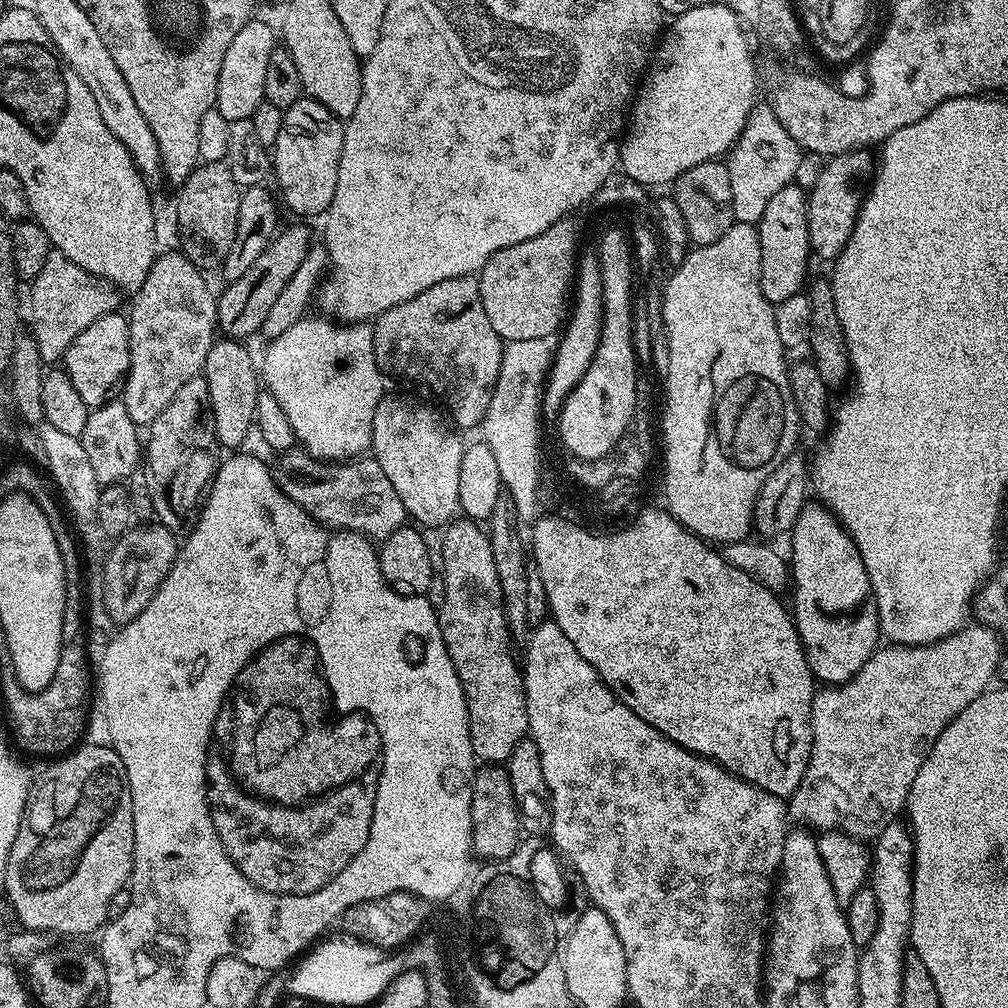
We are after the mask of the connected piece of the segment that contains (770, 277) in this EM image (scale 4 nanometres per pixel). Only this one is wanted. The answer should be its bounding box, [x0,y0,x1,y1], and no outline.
[758,182,812,306]

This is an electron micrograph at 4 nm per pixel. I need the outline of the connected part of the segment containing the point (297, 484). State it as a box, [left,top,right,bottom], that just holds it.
[276,468,408,540]

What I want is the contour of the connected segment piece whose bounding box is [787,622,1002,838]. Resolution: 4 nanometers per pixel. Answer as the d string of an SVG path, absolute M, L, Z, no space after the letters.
M972 622L959 628L958 631L952 632L951 635L936 640L933 644L880 646L865 662L862 670L858 670L858 674L854 674L854 678L850 678L839 686L821 687L812 698L812 749L808 755L808 765L804 771L800 788L794 790L794 794L787 801L789 817L793 821L805 820L809 824L805 825L812 830L839 830L848 836L857 838L865 838L864 836L875 838L886 825L893 823L899 817L896 815L899 812L901 815L905 811L910 786L914 782L914 778L918 776L922 762L928 758L928 751L932 749L934 742L942 734L942 730L959 712L966 710L966 706L970 706L970 702L977 700L983 692L989 691L991 684L988 683L997 679L997 672L1002 659L999 638L1001 639L997 629L987 628L985 624L979 622Z

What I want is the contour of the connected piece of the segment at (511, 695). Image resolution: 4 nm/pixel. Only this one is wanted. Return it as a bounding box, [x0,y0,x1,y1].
[438,518,529,762]

